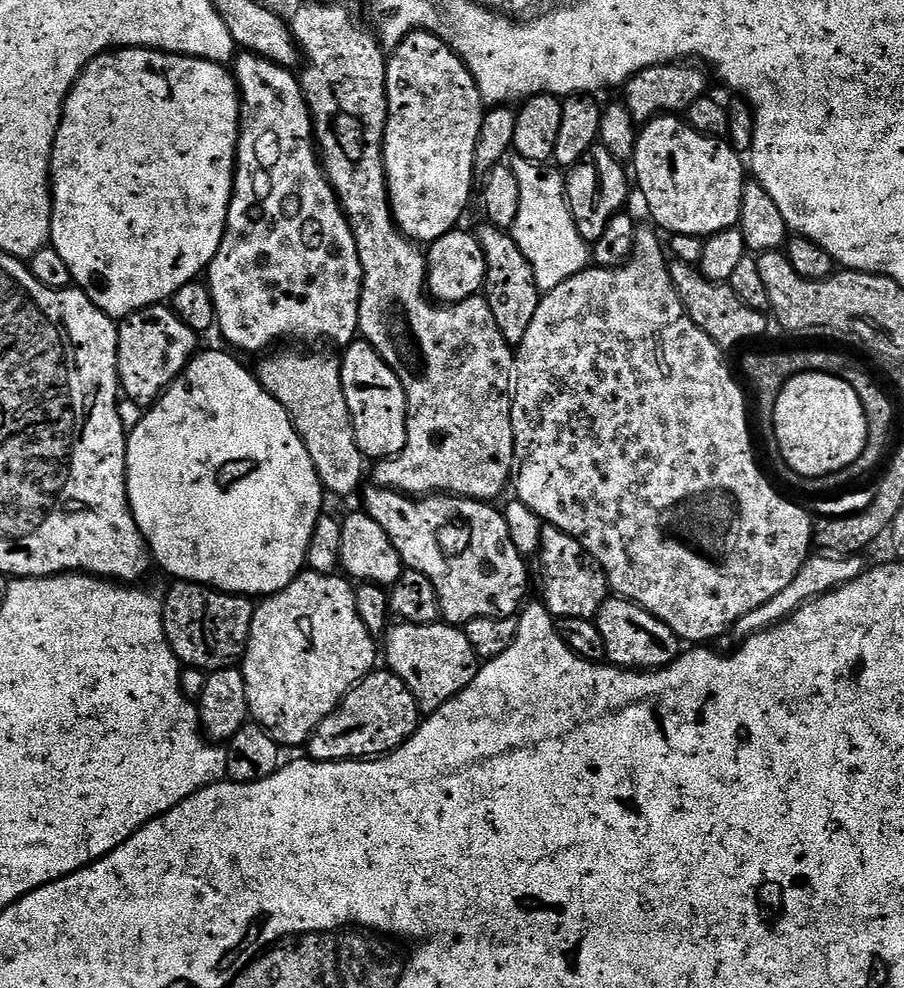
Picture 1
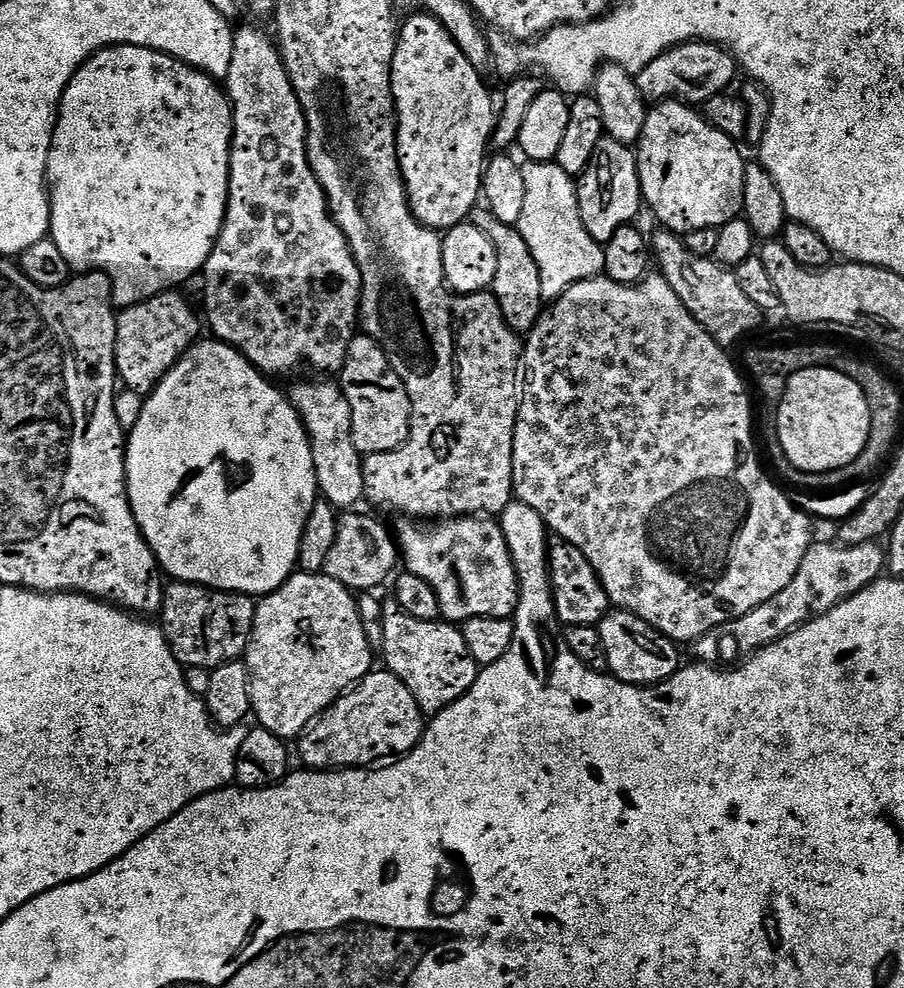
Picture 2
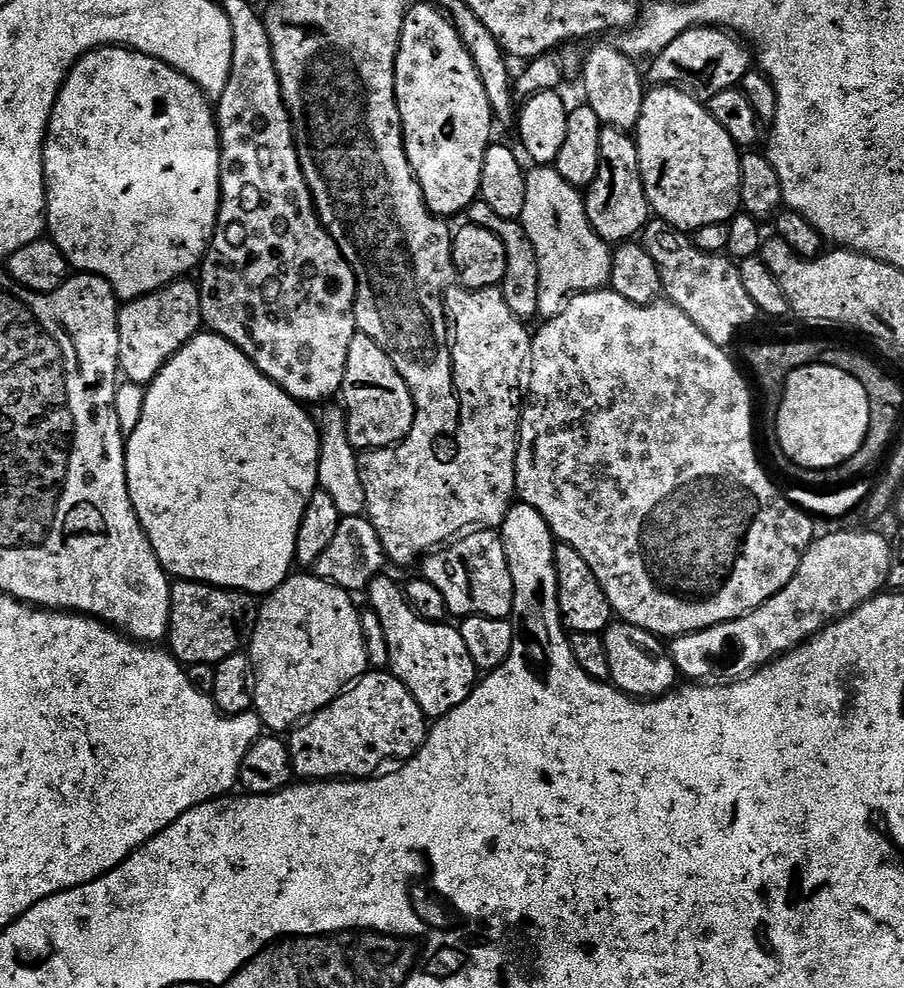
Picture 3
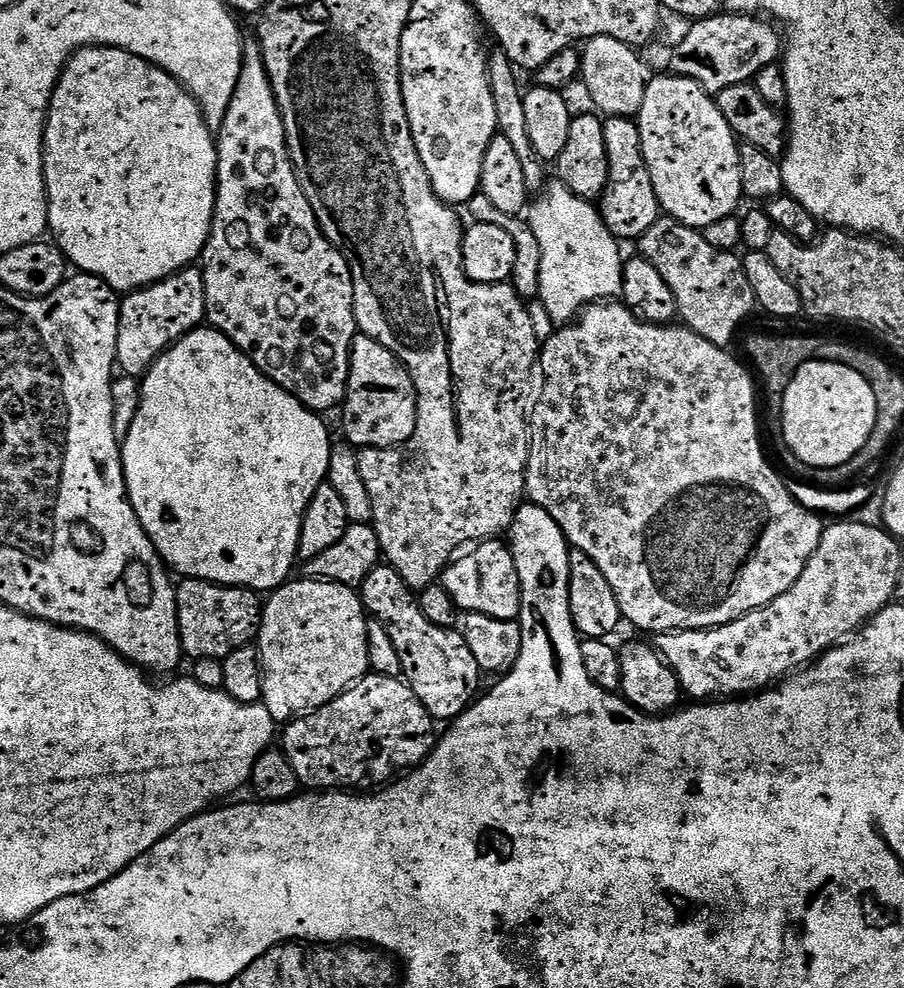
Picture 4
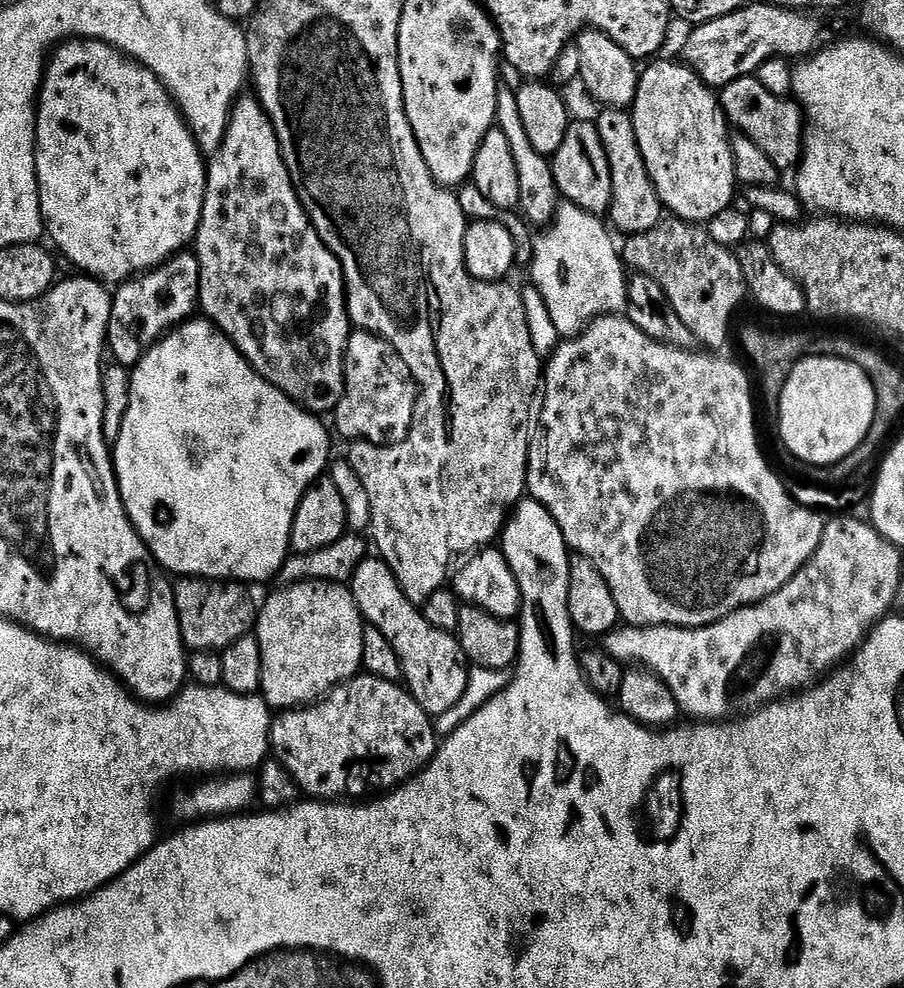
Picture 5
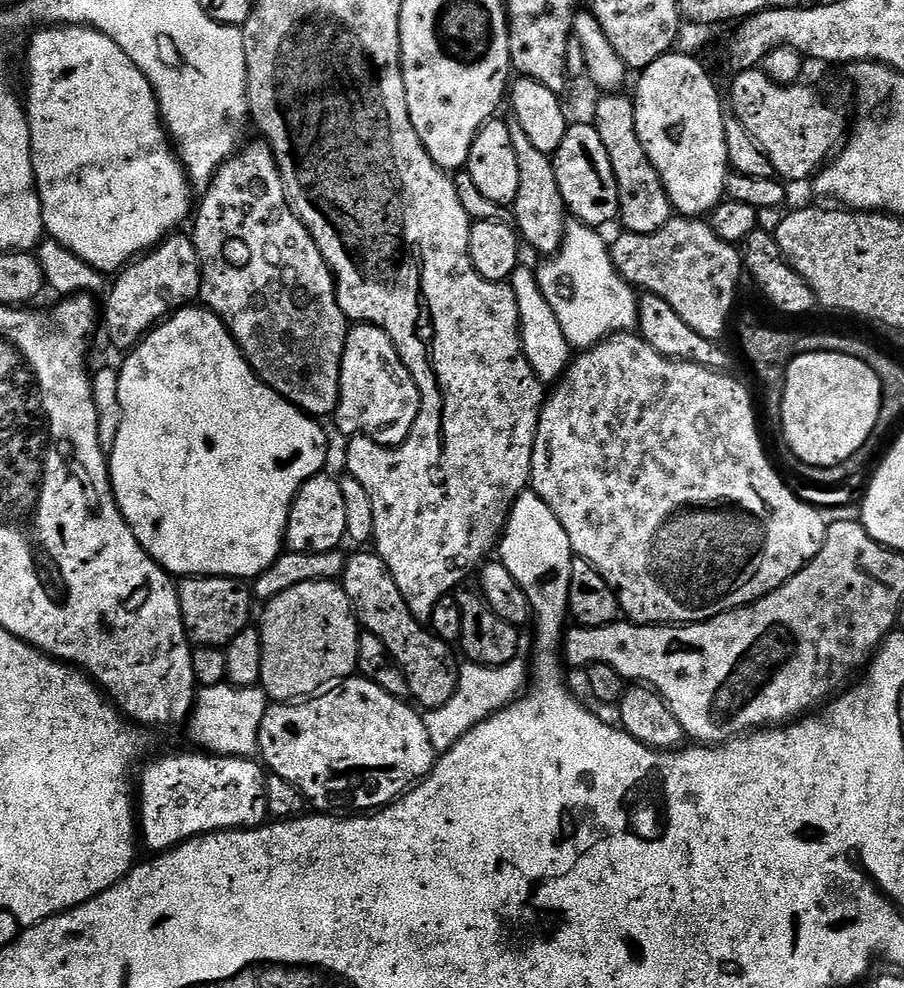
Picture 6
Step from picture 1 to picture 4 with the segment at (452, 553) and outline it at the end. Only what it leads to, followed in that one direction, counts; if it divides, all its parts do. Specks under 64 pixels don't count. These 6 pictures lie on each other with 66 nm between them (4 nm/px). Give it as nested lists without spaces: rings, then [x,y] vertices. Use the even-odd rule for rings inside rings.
[[[503,539],[481,540],[461,551],[444,569],[442,583],[460,612],[490,614],[499,620],[519,617],[520,583],[512,561],[512,550]]]

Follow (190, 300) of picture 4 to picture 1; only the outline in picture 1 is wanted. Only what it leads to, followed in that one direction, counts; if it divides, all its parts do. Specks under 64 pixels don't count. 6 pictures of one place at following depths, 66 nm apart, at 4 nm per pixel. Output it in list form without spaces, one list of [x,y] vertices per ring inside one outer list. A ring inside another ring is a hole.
[[[167,303],[152,304],[125,316],[118,331],[118,374],[120,391],[140,410],[147,410],[163,396],[165,390],[184,373],[184,368],[197,355],[198,333]]]

